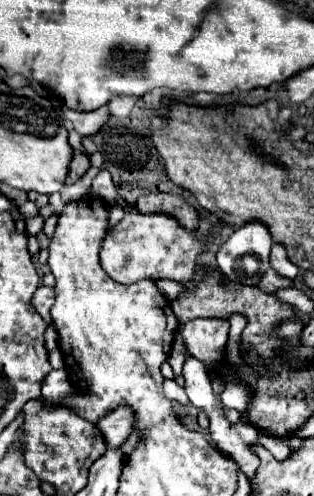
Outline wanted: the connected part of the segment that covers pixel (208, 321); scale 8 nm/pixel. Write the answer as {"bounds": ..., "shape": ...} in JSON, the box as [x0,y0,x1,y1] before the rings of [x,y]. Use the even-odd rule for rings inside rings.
{"bounds":[178,318,230,368],"shape":[[[198,318],[184,322],[178,328],[178,332],[182,332],[184,336],[184,346],[208,368],[214,368],[214,364],[218,364],[218,360],[222,358],[228,340],[228,330],[230,322],[220,318]]]}

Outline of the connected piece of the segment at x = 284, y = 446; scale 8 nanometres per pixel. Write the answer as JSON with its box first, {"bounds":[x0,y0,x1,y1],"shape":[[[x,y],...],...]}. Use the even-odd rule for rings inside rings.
{"bounds":[260,432,290,460],"shape":[[[260,432],[260,440],[262,446],[276,458],[276,460],[286,460],[286,456],[290,456],[290,440],[278,440],[276,436],[270,436],[266,432]]]}

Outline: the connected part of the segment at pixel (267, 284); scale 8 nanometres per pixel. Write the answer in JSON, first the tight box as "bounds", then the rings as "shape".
{"bounds":[260,268,294,292],"shape":[[[270,268],[270,272],[266,272],[260,280],[260,288],[266,292],[276,292],[282,288],[294,288],[294,280],[280,276],[274,268]]]}

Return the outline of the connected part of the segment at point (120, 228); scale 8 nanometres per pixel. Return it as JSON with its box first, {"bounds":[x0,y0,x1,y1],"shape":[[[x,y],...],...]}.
{"bounds":[100,210,204,284],"shape":[[[132,210],[126,212],[116,226],[108,228],[100,248],[100,264],[106,274],[120,284],[134,284],[144,278],[166,278],[186,284],[194,278],[200,254],[204,254],[204,242],[198,240],[194,232],[180,228],[176,220],[162,214],[146,216]]]}

